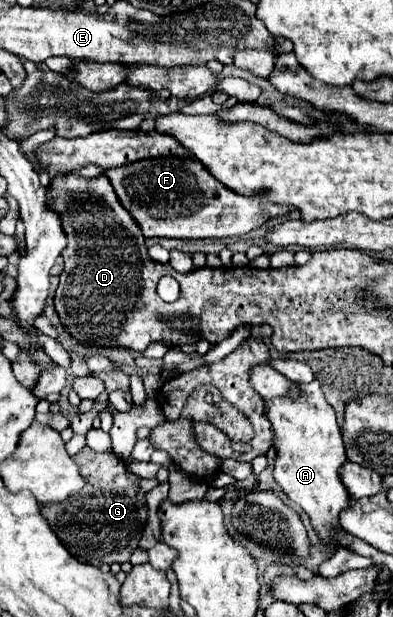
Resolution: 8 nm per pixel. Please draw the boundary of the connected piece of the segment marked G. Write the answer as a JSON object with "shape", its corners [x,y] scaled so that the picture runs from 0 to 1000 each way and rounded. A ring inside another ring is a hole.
{"shape":[[[211,724],[186,737],[186,747],[201,754],[216,789],[176,802],[160,815],[104,818],[104,835],[191,906],[242,919],[328,909],[333,896],[349,890],[349,870],[374,848],[369,799],[354,796],[354,773],[328,767],[288,731],[242,734],[237,728]]]}

